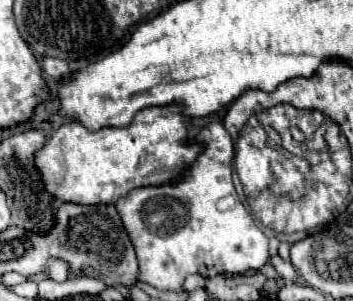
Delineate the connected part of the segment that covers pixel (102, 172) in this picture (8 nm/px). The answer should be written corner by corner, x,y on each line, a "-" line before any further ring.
179,106
145,108
125,128
89,132
79,122
63,124
47,144
35,152
35,166
45,190
61,202
115,204
133,188
175,180
201,152
189,134

